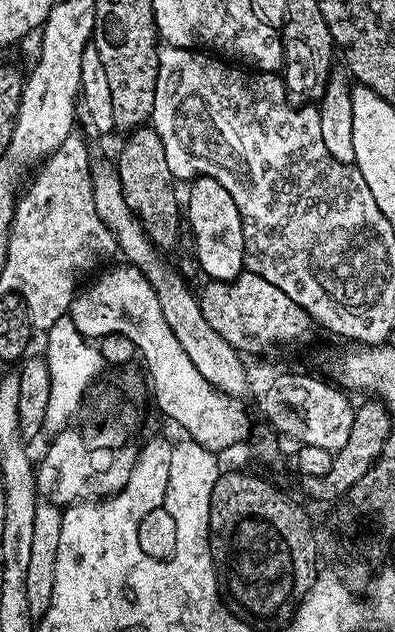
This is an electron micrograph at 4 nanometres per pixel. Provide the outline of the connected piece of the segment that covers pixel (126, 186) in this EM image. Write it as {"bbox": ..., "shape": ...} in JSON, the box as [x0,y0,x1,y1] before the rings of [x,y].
{"bbox":[117,127,181,251],"shape":[[[153,127],[130,130],[127,142],[119,153],[117,174],[125,203],[137,220],[143,224],[148,239],[160,251],[171,249],[179,241],[181,229],[181,201],[175,198],[176,178],[171,176],[169,163],[165,163],[165,146]]]}

